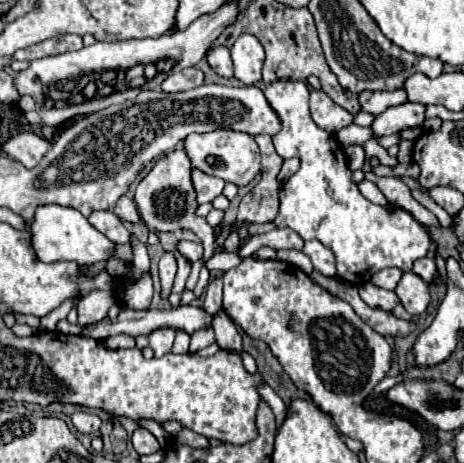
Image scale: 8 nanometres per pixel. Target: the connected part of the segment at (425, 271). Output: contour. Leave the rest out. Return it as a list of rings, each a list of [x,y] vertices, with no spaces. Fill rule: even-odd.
[[[426,256],[426,258],[416,260],[412,270],[414,270],[414,272],[416,272],[416,274],[422,278],[422,280],[430,282],[430,280],[432,280],[432,276],[434,276],[434,272],[436,272],[436,262],[434,262],[434,258]]]

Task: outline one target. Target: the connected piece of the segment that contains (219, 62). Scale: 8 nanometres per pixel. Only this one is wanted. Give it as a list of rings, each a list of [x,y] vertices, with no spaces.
[[[216,46],[216,48],[208,50],[206,60],[218,76],[224,76],[224,78],[232,76],[232,58],[230,58],[230,50],[226,46]]]

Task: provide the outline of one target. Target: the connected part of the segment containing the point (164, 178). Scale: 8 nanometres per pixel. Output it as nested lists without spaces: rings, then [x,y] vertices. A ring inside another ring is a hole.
[[[172,150],[166,156],[158,158],[154,168],[136,186],[136,198],[134,200],[140,208],[140,216],[142,216],[144,224],[150,230],[158,232],[158,230],[190,228],[200,238],[200,242],[212,250],[216,232],[204,218],[196,218],[196,214],[194,214],[196,200],[194,200],[194,188],[190,182],[190,160],[188,160],[184,150]]]

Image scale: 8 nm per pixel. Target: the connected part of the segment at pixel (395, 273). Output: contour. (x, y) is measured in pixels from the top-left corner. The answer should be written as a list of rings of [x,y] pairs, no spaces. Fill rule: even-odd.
[[[386,268],[374,274],[370,282],[384,289],[394,290],[402,274],[403,272],[398,268]]]

